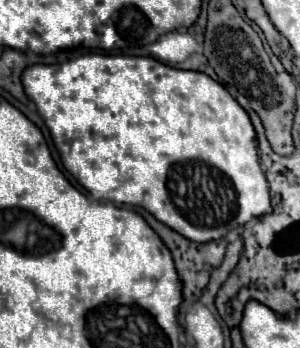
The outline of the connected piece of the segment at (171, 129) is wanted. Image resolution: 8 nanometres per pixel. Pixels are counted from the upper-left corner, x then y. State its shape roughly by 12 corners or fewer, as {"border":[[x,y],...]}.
{"border":[[150,56],[28,66],[64,168],[192,242],[272,212],[254,126]]}

